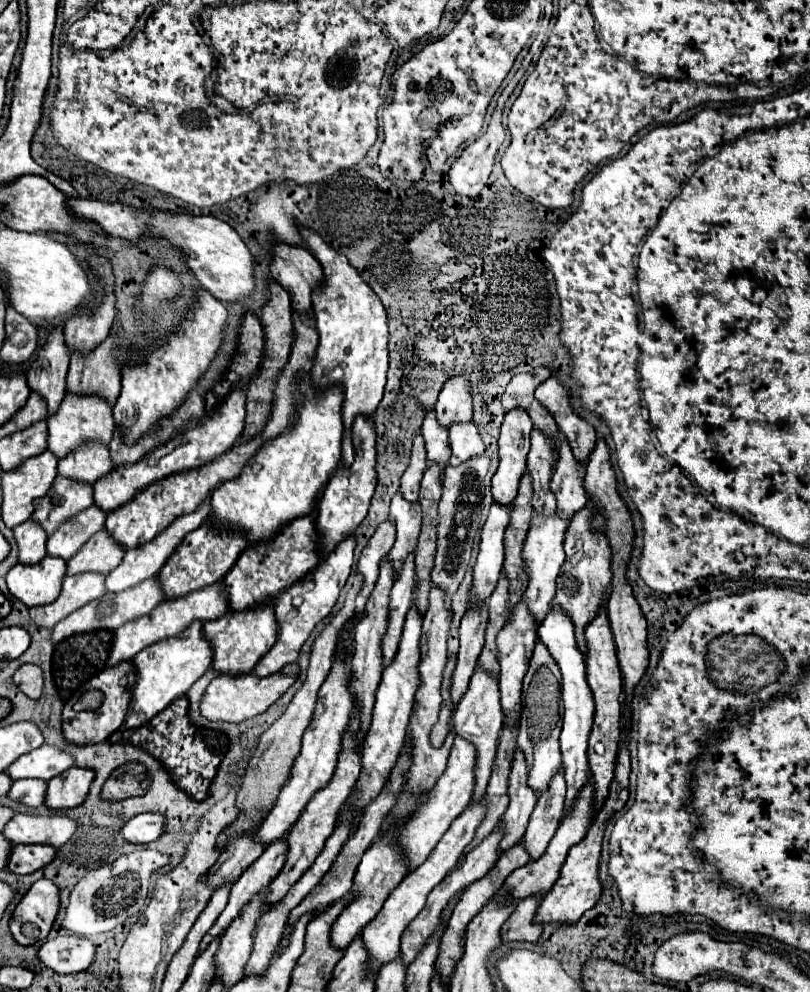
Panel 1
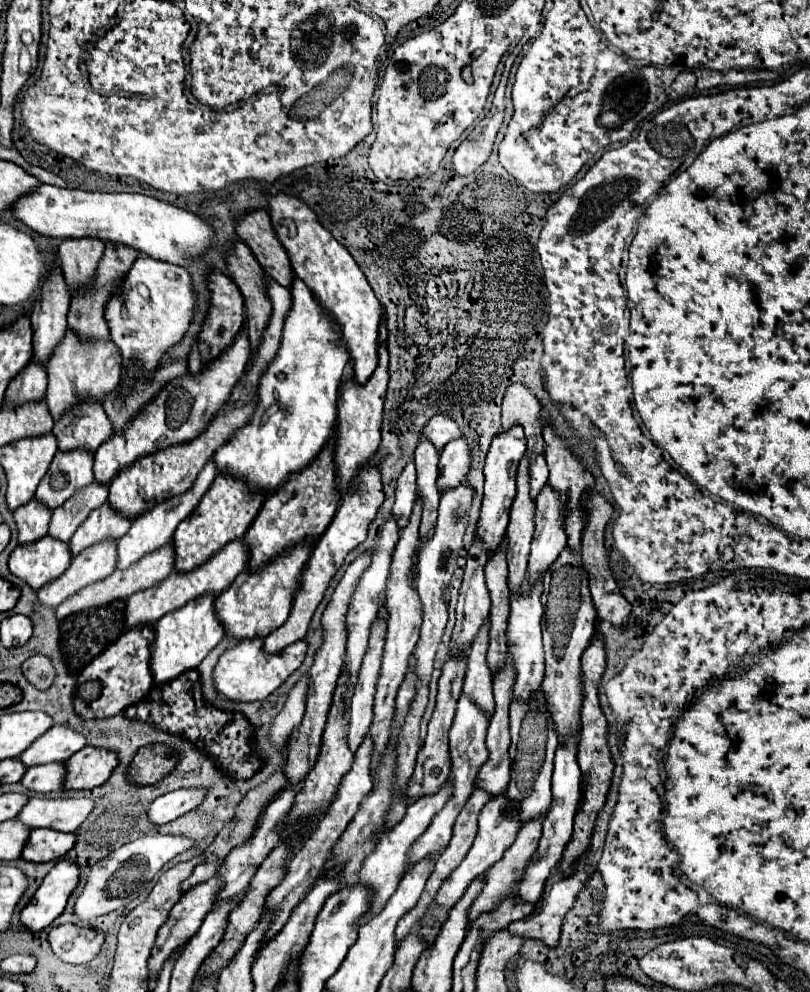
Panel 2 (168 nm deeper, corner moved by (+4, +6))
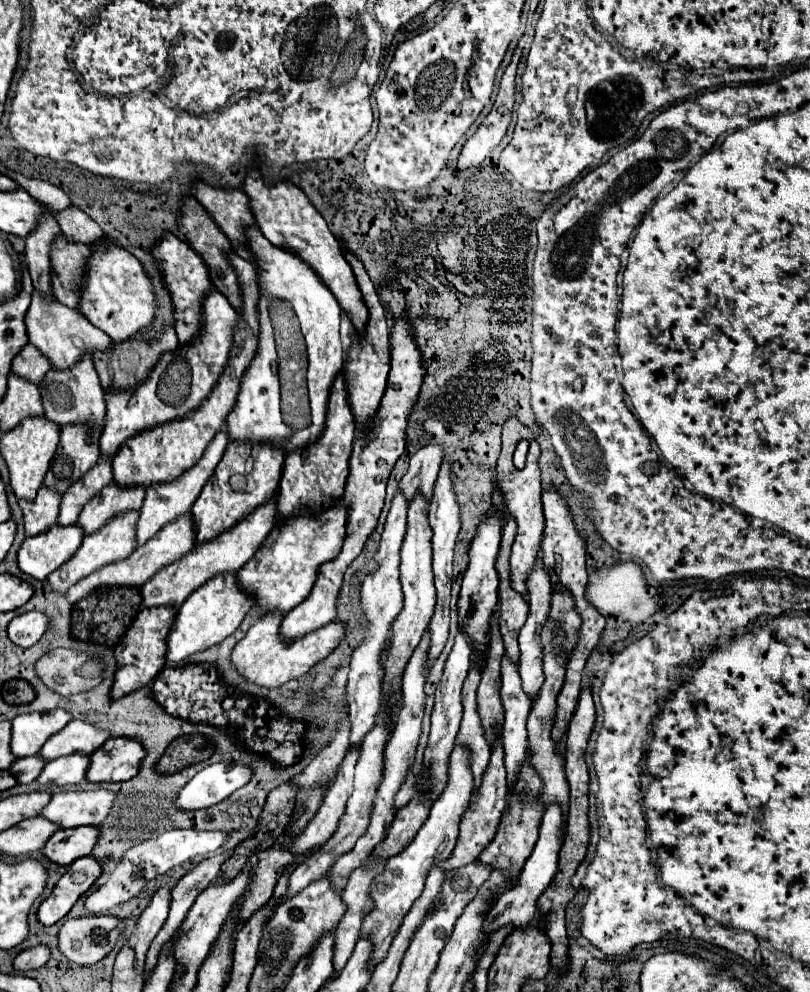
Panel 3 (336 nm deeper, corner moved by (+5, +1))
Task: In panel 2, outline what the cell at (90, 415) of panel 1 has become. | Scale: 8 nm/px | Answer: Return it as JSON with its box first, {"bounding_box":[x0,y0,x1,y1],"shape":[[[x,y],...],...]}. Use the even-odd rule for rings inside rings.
{"bounding_box":[46,327,122,419],"shape":[[[68,327],[64,339],[54,347],[50,361],[46,363],[48,371],[48,391],[46,391],[46,403],[52,411],[54,419],[60,419],[64,411],[68,411],[74,403],[80,403],[82,399],[98,399],[102,401],[104,395],[108,395],[112,389],[118,387],[122,379],[122,355],[114,341],[82,341],[76,331]]]}

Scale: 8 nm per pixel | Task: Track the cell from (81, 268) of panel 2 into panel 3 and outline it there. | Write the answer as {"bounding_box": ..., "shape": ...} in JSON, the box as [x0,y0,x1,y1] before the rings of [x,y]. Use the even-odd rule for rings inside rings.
{"bounding_box":[57,206,103,246],"shape":[[[75,206],[59,212],[57,222],[65,240],[69,242],[81,242],[91,246],[103,238],[103,230],[97,226],[97,222],[93,222],[85,212],[81,212]]]}

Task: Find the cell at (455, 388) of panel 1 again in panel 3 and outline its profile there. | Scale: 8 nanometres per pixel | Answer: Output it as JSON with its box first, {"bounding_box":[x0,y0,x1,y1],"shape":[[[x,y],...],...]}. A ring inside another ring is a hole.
{"bounding_box":[399,444,445,502],"shape":[[[427,444],[417,454],[411,456],[411,466],[403,480],[399,482],[399,490],[405,494],[405,498],[411,502],[417,490],[425,492],[425,498],[431,498],[433,484],[437,480],[437,472],[443,460],[445,448],[439,444]]]}

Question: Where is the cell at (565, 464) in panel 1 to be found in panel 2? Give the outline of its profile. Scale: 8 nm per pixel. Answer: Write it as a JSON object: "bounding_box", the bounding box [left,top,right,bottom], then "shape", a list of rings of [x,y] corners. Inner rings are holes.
{"bounding_box":[528,487,566,587],"shape":[[[544,487],[536,499],[536,531],[528,557],[530,587],[538,579],[542,579],[542,575],[566,547],[562,519],[566,519],[566,507],[562,507],[562,501],[558,499],[558,495],[554,495],[554,491],[550,491],[550,487]]]}

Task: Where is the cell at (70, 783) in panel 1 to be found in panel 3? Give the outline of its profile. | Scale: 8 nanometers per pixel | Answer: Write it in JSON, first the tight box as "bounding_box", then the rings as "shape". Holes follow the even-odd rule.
{"bounding_box":[85,738,145,782],"shape":[[[109,738],[97,752],[93,752],[89,756],[91,764],[87,768],[85,780],[89,782],[123,782],[129,780],[137,774],[139,770],[139,762],[145,756],[143,746],[137,740],[129,740],[129,738]]]}

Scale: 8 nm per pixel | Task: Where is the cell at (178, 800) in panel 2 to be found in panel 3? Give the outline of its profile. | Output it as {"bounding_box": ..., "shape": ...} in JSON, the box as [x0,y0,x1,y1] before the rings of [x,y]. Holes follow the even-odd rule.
{"bounding_box":[175,762,251,812],"shape":[[[229,762],[211,764],[197,772],[189,784],[177,794],[175,808],[191,812],[201,808],[211,808],[231,796],[237,788],[245,786],[251,778],[247,766],[233,766]]]}

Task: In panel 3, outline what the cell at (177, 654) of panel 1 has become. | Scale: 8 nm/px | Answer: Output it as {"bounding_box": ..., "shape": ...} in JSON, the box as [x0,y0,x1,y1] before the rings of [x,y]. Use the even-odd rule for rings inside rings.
{"bounding_box":[167,574,253,664],"shape":[[[225,574],[217,576],[217,580],[209,580],[209,584],[197,588],[197,592],[193,592],[193,596],[189,596],[189,600],[185,600],[185,604],[181,604],[181,608],[177,610],[173,628],[167,636],[167,662],[181,664],[191,654],[217,646],[239,628],[251,606],[253,600],[241,594],[241,588],[235,582],[235,574]]]}

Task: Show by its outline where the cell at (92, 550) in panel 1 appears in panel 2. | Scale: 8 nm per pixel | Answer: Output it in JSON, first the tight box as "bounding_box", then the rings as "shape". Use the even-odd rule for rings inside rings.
{"bounding_box":[70,503,130,555],"shape":[[[104,503],[96,507],[88,519],[76,529],[74,537],[70,539],[72,555],[78,555],[86,547],[102,541],[102,539],[120,539],[130,529],[130,519],[120,515],[110,507],[110,503]]]}

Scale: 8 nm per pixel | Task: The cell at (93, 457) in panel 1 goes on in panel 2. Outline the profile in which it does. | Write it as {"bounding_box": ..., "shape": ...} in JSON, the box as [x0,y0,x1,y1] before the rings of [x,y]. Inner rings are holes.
{"bounding_box":[52,401,112,451],"shape":[[[82,401],[68,409],[58,421],[54,421],[52,433],[58,439],[60,451],[86,447],[96,451],[112,435],[112,423],[102,409],[100,401]]]}

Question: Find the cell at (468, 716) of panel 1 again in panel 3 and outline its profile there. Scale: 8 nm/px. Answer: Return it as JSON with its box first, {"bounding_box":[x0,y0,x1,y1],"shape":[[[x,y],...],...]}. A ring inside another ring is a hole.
{"bounding_box":[361,740,473,968],"shape":[[[455,740],[455,748],[449,756],[447,786],[443,788],[441,796],[433,802],[427,822],[421,826],[421,830],[417,832],[413,842],[403,852],[389,858],[385,872],[379,874],[371,884],[371,898],[375,902],[375,906],[365,916],[363,926],[361,926],[361,936],[369,936],[375,944],[373,960],[369,962],[371,968],[385,958],[385,954],[391,946],[391,940],[397,934],[397,928],[401,926],[401,920],[411,910],[413,902],[421,896],[423,886],[425,886],[425,878],[427,878],[427,872],[431,870],[431,866],[439,864],[451,856],[451,852],[457,844],[457,836],[459,836],[459,820],[461,820],[461,814],[465,812],[465,808],[471,800],[471,792],[473,792],[471,752]]]}

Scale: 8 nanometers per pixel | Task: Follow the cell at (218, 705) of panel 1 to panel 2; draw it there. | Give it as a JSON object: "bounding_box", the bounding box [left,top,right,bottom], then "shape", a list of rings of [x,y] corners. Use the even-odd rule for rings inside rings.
{"bounding_box":[214,637,308,701],"shape":[[[262,637],[242,639],[234,647],[226,649],[214,669],[214,685],[222,697],[232,701],[258,701],[278,689],[304,661],[308,643],[296,641],[288,645],[284,651],[268,655],[262,651]]]}

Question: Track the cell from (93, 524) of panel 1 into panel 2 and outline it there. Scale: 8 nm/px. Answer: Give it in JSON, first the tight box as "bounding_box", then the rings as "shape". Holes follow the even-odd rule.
{"bounding_box":[48,481,108,541],"shape":[[[94,481],[90,483],[90,487],[82,487],[82,491],[74,493],[74,499],[68,499],[62,507],[54,509],[48,533],[60,541],[70,541],[74,531],[80,527],[80,523],[84,523],[90,511],[102,505],[106,499],[108,485]]]}

